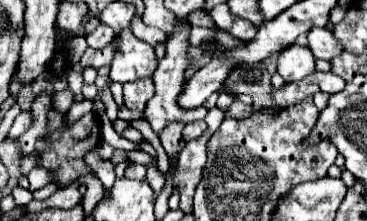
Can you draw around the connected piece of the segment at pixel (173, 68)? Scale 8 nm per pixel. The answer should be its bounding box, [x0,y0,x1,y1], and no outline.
[145,23,207,133]

